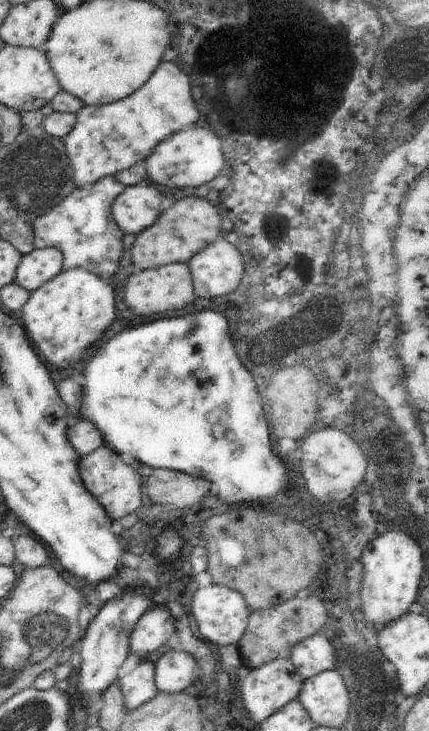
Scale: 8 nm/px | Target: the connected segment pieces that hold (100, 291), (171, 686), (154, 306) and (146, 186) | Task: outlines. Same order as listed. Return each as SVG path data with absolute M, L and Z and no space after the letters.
M80 268L62 271L50 282L31 292L20 316L28 336L44 358L58 370L74 366L102 344L104 332L116 320L116 296L108 280Z
M170 649L155 663L155 683L159 692L177 693L197 678L197 662L186 651Z
M172 263L135 272L130 270L130 280L126 284L126 304L136 316L152 316L165 310L186 308L194 302L193 278L188 263Z
M150 182L126 187L113 202L113 219L125 233L138 235L160 218L162 202L164 195Z

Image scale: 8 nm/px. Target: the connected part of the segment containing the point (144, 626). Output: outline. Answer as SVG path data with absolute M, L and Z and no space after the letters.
M165 603L150 607L138 619L129 636L129 652L142 656L152 655L167 644L168 638L176 632L177 621Z

